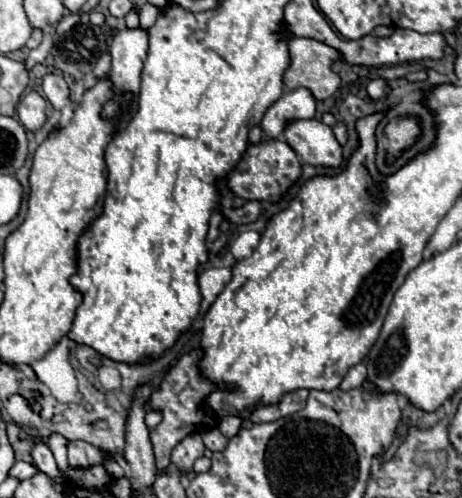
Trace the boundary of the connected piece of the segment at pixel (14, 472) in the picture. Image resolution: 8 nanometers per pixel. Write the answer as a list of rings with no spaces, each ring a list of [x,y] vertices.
[[[16,460],[8,476],[18,478],[18,480],[26,480],[26,478],[32,478],[36,472],[38,472],[38,470],[36,470],[34,464],[30,464],[30,462],[22,462],[22,460]]]

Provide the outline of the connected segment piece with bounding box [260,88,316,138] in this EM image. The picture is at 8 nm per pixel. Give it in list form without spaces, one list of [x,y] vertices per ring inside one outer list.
[[[306,88],[290,90],[284,92],[284,96],[266,110],[260,128],[268,138],[278,138],[290,122],[314,118],[314,112],[316,112],[316,100],[310,94],[310,90]]]

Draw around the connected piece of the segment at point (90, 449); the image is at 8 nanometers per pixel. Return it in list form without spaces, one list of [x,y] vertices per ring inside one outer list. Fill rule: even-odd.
[[[74,440],[68,444],[68,462],[70,466],[78,466],[78,468],[88,468],[94,464],[104,464],[106,458],[102,456],[102,452],[82,440]]]

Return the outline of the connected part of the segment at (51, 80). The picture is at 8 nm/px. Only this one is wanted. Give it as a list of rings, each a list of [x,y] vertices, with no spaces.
[[[46,74],[44,82],[42,82],[42,88],[44,88],[44,94],[46,94],[48,102],[56,110],[62,110],[64,106],[70,104],[68,84],[66,84],[66,80],[62,76],[58,76],[58,74]]]

